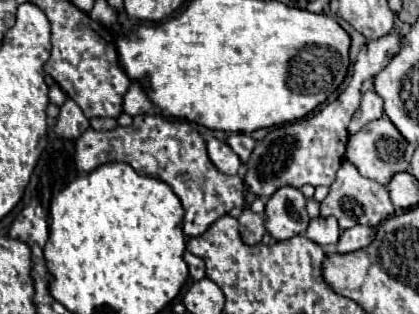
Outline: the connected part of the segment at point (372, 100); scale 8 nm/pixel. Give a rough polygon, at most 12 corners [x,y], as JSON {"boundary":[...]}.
{"boundary":[[366,91],[348,133],[384,115],[382,97]]}

